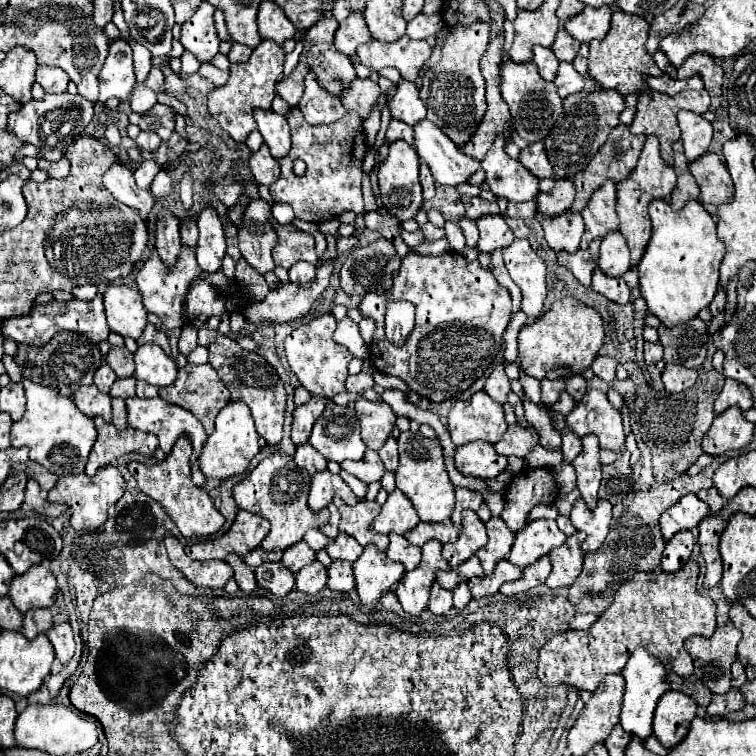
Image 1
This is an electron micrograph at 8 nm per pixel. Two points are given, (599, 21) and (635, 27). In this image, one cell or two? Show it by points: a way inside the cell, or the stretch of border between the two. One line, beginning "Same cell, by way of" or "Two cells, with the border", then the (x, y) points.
Two cells, with the border (589, 45), (590, 42), (603, 40), (606, 37), (606, 34), (608, 33), (608, 30), (611, 26), (611, 19), (613, 16), (614, 9)

